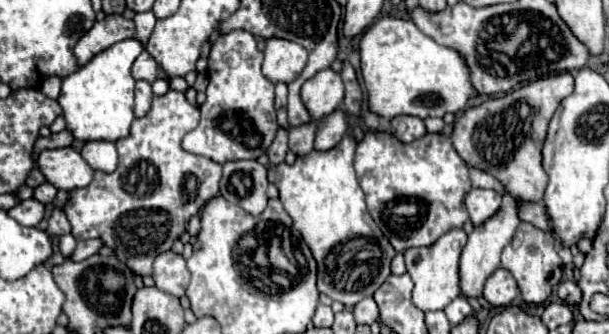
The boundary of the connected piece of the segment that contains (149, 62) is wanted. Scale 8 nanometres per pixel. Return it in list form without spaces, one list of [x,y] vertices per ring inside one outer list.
[[[145,48],[141,51],[141,55],[137,57],[137,61],[133,61],[131,73],[133,73],[133,79],[143,79],[143,81],[149,81],[149,83],[153,83],[155,79],[165,79],[163,69],[155,63],[155,59],[147,53]]]

